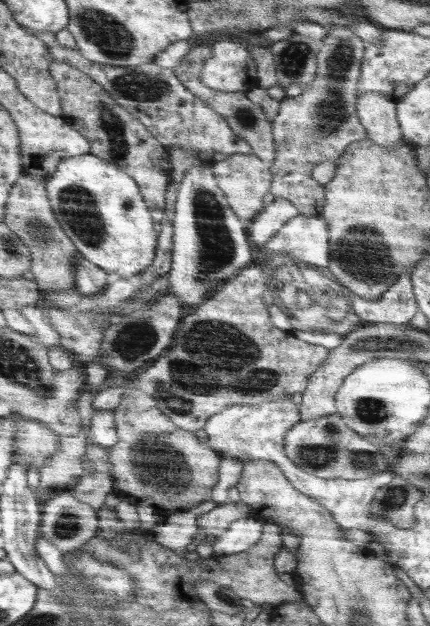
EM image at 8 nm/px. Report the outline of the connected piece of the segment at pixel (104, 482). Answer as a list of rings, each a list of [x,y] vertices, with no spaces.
[[[96,471],[92,474],[83,474],[76,484],[78,486],[72,490],[72,492],[76,492],[76,498],[88,503],[94,510],[94,514],[98,514],[98,516],[105,507],[106,494],[115,491],[113,478],[109,474]]]

